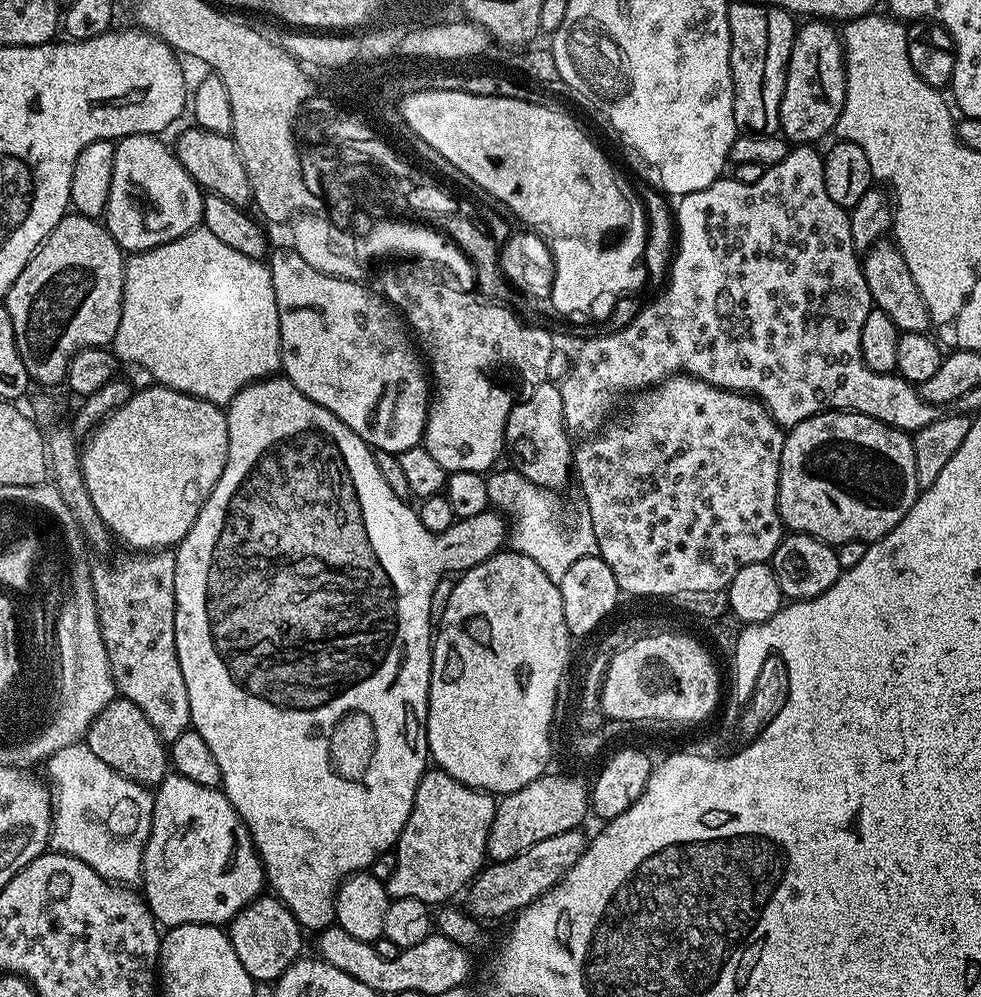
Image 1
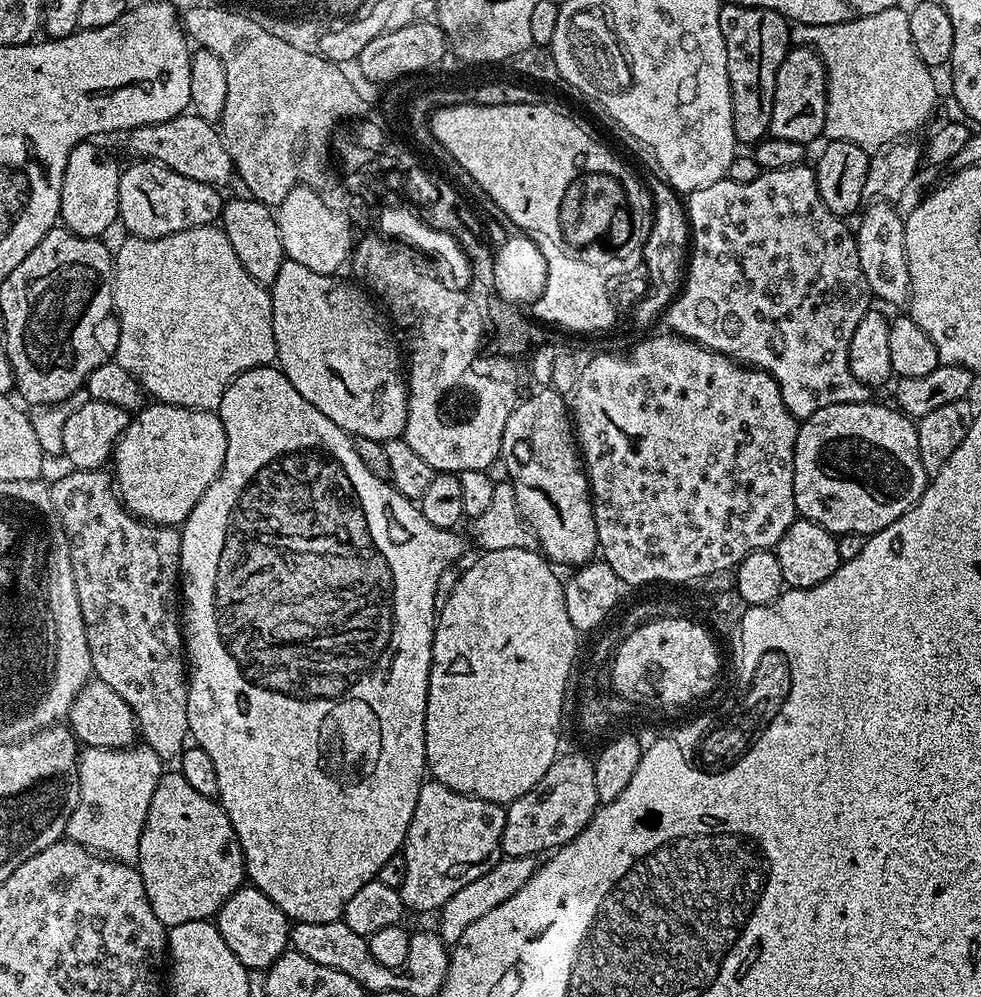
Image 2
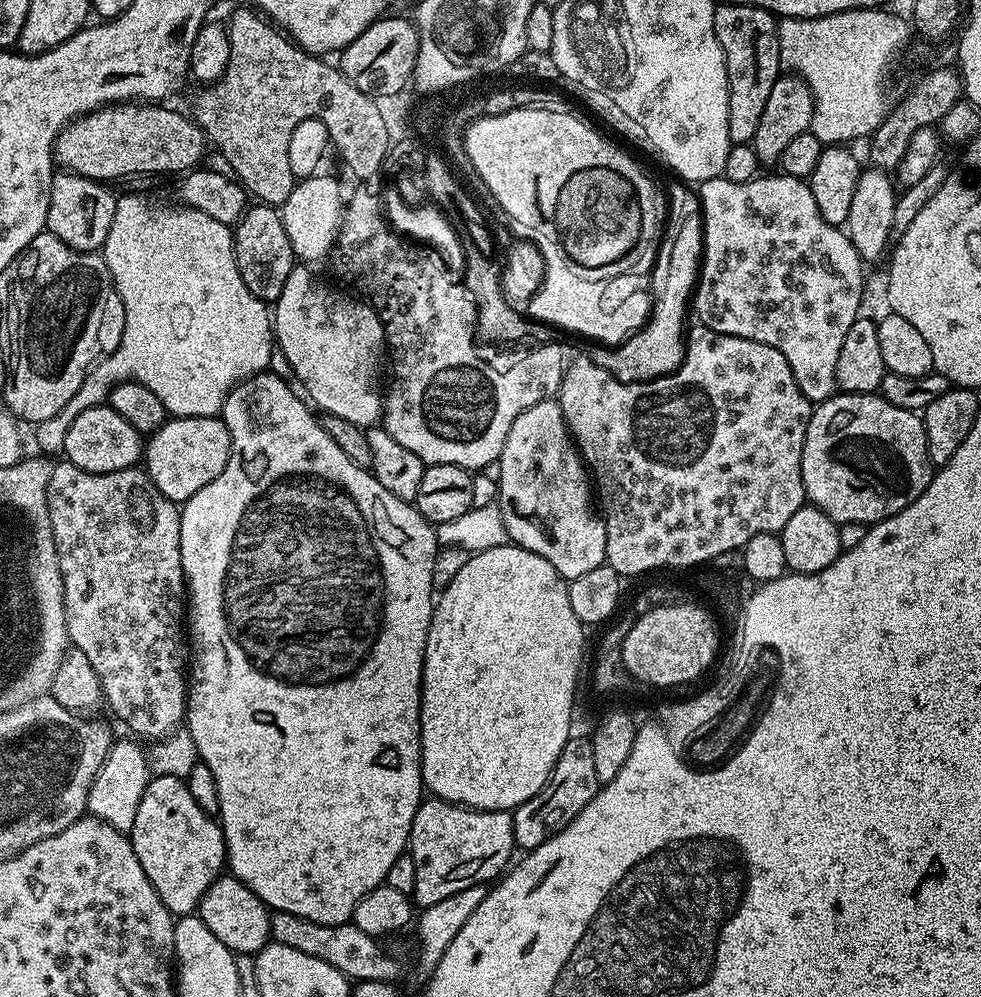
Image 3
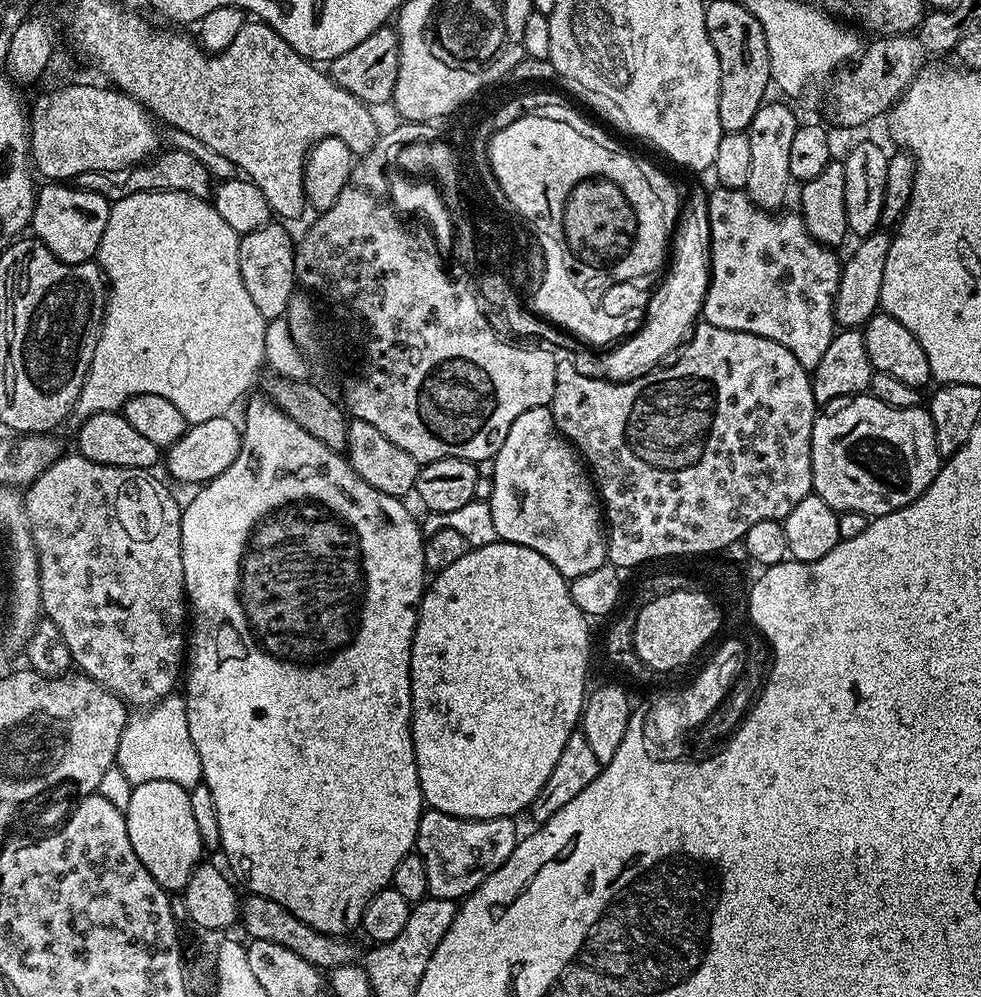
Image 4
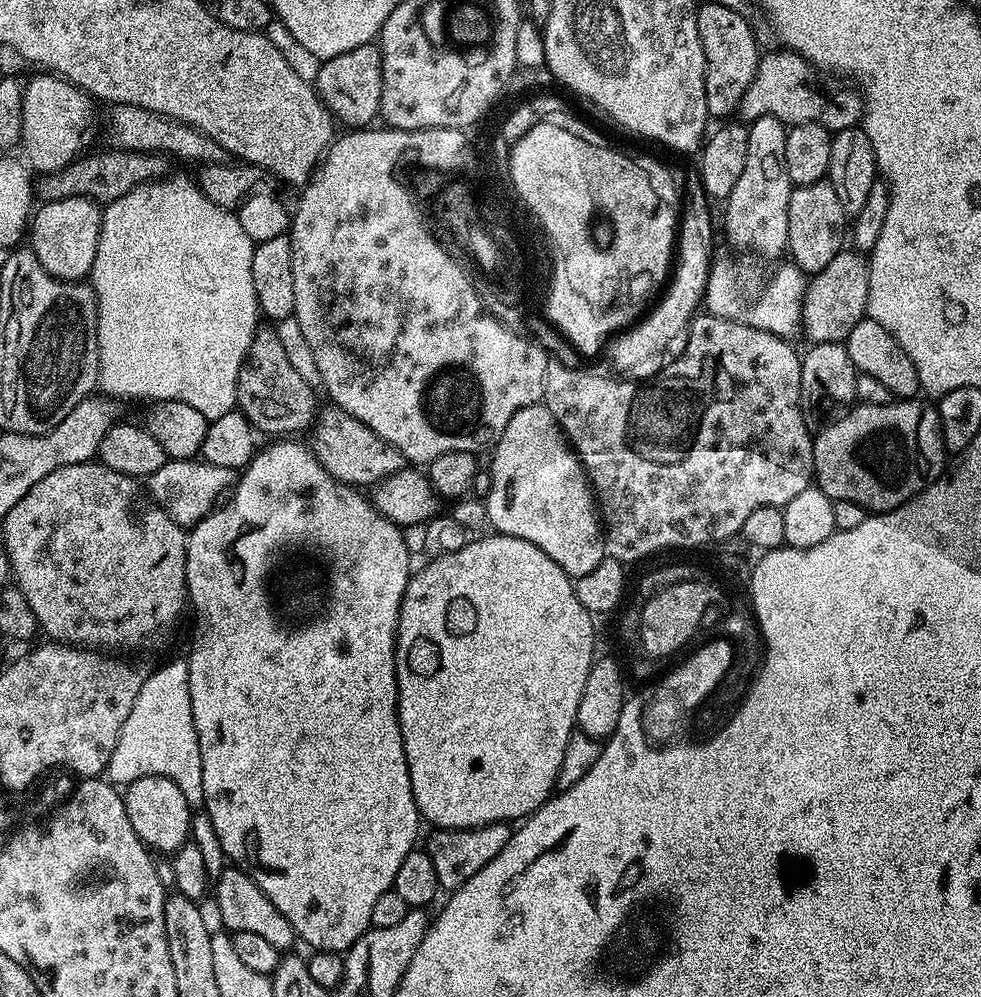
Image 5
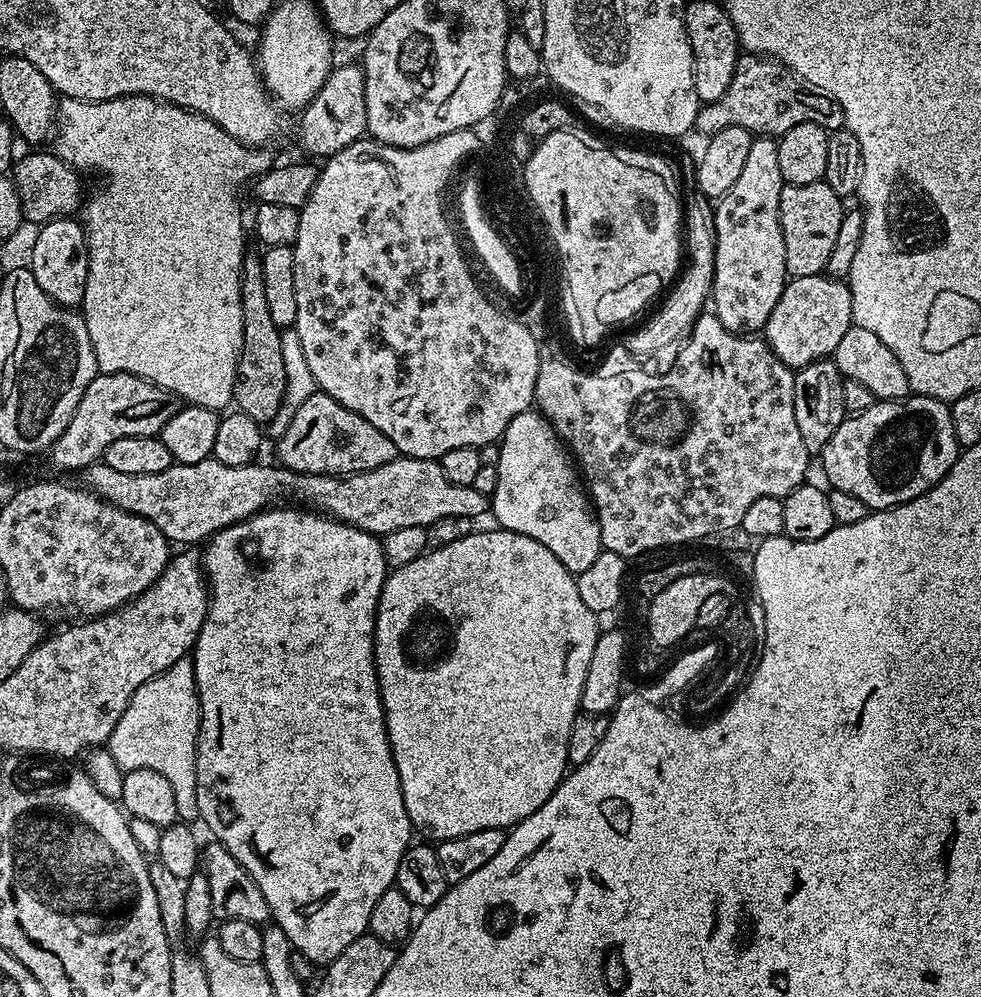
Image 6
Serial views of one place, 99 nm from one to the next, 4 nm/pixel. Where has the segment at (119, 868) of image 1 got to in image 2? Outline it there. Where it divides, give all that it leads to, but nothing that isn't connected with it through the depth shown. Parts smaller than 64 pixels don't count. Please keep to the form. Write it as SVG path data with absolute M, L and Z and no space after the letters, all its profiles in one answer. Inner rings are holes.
M140 742L126 748L85 747L78 763L80 797L74 814L70 814L67 839L109 860L135 865L138 842L146 826L146 810L150 810L150 798L154 798L154 790L165 774L165 761Z

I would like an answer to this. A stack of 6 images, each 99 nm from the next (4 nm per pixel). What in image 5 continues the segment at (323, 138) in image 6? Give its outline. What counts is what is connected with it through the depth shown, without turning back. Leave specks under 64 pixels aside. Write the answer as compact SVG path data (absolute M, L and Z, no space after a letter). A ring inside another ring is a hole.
M375 43L358 46L358 50L346 50L346 54L338 54L338 58L323 61L319 67L314 87L322 103L341 125L348 124L344 126L359 130L369 127L375 121L372 119L380 116L383 64L380 49Z

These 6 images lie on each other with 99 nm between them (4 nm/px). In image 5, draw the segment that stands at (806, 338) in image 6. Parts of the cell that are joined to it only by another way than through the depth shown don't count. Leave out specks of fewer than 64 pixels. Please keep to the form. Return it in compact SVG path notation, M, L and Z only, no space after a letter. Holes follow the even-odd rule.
M842 250L834 258L830 258L830 266L826 266L821 270L821 272L815 273L811 277L811 280L808 284L808 289L804 295L804 309L802 310L802 332L806 337L809 336L809 341L812 344L821 344L822 342L834 342L839 344L841 342L847 341L850 330L854 330L854 326L858 326L860 320L865 319L867 310L868 310L868 291L870 290L870 274L868 273L868 262L867 259L860 252L856 250Z

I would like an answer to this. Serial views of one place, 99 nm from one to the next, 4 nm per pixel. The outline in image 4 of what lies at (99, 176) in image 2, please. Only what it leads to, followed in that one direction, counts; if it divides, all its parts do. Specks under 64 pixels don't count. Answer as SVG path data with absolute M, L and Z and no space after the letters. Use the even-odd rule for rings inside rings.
M48 182L36 193L30 232L62 262L81 264L99 253L109 218L110 201L102 194L87 192L68 182Z

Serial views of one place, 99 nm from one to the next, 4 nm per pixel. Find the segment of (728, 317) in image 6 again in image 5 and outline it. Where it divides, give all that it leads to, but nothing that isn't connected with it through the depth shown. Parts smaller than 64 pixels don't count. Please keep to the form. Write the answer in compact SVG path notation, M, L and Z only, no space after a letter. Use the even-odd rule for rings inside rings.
M763 116L747 125L746 166L730 190L724 208L724 232L736 248L749 248L760 256L785 255L788 246L788 207L793 182L786 174L786 138L789 125L773 116Z

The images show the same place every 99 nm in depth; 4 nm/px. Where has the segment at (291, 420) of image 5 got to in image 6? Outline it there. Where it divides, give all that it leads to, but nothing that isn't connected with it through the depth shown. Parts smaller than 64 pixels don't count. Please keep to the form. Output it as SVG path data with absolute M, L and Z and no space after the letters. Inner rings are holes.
M245 255L244 265L240 271L240 297L242 298L242 350L240 351L238 362L236 363L236 381L234 382L232 398L235 407L239 409L239 411L244 412L250 418L254 418L257 424L264 426L267 425L269 420L274 418L274 414L278 414L278 406L282 406L282 398L286 394L286 362L282 362L282 338L280 337L282 329L274 322L274 318L270 315L269 306L266 303L266 286L262 279L262 259L259 255Z

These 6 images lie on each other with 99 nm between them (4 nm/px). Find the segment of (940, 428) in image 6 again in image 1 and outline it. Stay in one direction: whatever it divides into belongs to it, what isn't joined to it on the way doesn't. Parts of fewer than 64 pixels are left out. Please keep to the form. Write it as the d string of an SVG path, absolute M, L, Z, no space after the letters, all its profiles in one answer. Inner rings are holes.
M833 410L820 412L787 429L780 455L778 510L789 533L801 532L833 546L851 540L881 540L902 522L921 491L914 470L912 436L900 428L861 412Z

